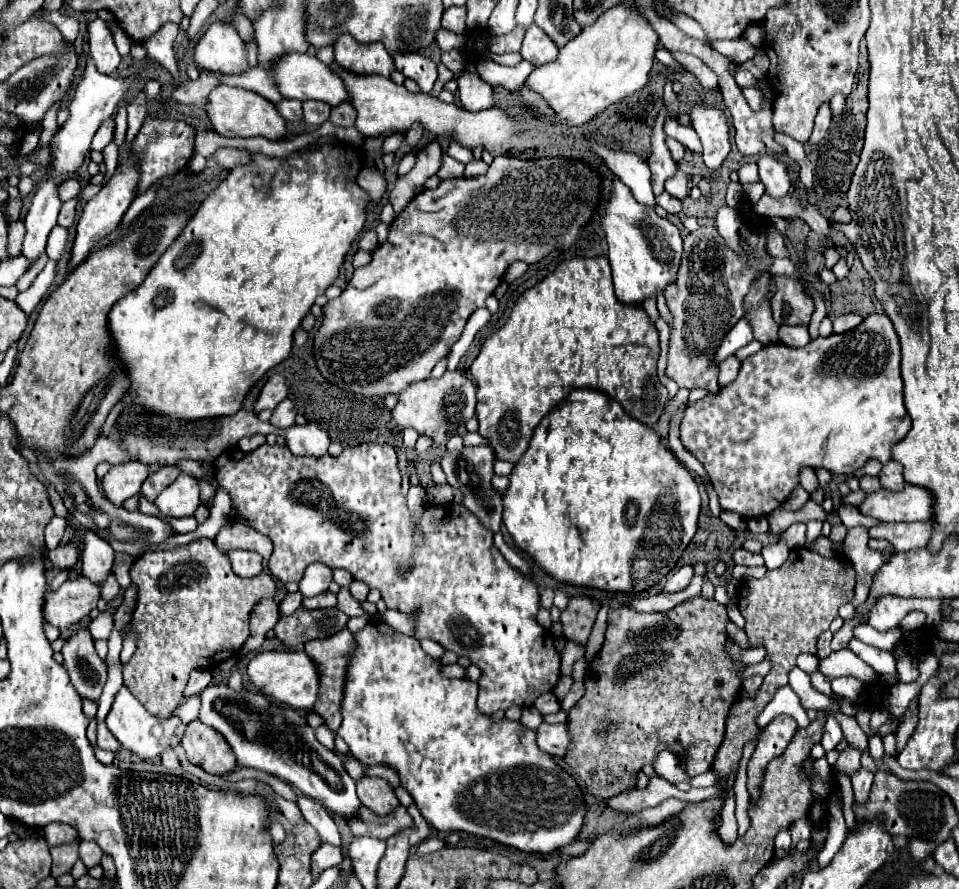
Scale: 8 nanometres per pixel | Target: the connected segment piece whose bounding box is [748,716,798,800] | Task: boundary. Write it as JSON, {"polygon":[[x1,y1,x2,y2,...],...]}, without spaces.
{"polygon":[[776,716,762,732,760,732,760,740,756,744,756,750,748,762,748,792,750,792,750,798,756,800,760,796,760,778,762,778,762,772,764,772,764,766,780,756,792,734,796,732,796,722,794,718,790,716]]}

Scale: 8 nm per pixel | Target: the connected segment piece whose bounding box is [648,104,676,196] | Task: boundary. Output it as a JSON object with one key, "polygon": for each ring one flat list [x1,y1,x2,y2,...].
{"polygon":[[662,104,656,122,652,126,652,154,648,158,648,166,652,170,652,188,658,196,664,192,664,182,676,174,676,162,672,160,668,146,666,146,666,132,664,132,664,120,670,120,672,114,666,104]]}

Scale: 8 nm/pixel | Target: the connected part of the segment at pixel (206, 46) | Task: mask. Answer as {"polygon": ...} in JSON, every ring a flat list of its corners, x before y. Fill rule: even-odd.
{"polygon":[[212,22,194,48,194,62,206,70,222,74,242,74,248,70,244,42,228,22]]}

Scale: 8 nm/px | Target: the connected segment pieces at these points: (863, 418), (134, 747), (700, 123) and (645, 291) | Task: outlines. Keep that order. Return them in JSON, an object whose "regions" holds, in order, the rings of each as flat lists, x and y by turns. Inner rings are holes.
{"regions":[[[870,314,868,318,864,318,864,322,860,326,856,326,854,330,848,330,844,334,834,334,828,338,814,338,810,340,806,346,802,348,792,348,786,346,782,342,778,344,770,344,766,348,762,348,760,352,756,352,754,356,746,358,742,362,742,370,738,374,738,378,728,384,726,388,722,388,718,394,710,394,702,400,698,400,696,404,688,406,684,420,680,424,680,438,682,444,686,444,686,448,704,464,704,468,710,474,710,480,714,484,714,490,720,498,720,506,724,510,736,512,742,518,756,518,756,516,768,516,770,512,774,512,778,506,782,506,792,490,800,484,800,470,802,468,826,468,832,474,844,474,844,476,852,476,858,468,862,468,870,458,880,460,882,464,886,464,892,458,892,446,898,444,910,430,910,416,906,412,904,406,904,386,902,386,902,376,900,376,900,342,896,336,896,330,890,322,890,318,886,314]],[[122,686,118,690,118,694,114,698,114,704,112,704,112,708,110,708,108,716,106,716,106,726,114,734,114,738,122,744,122,748,138,754,138,758,142,758,142,760,152,760,152,758,160,756,168,746,172,746,183,769,187,771,192,780,199,780,199,782,205,782,207,784,216,784,216,788,220,788,220,790,234,790,234,792,242,792,242,794,252,794,260,786,260,780,256,780,256,778,242,780,242,782,234,782,234,784,232,782,224,782,224,780,220,780,220,777,208,774,192,765,186,758,184,749,176,742,176,738,174,738,178,724,180,724,180,720,176,716,172,716,168,720,160,720,160,718,152,716,150,712,146,712,146,708,132,696,132,692,128,692,126,686]],[[692,102,690,124,702,140,704,164,710,170,718,170,730,152,730,128,724,110]],[[612,178,612,192,600,224,608,242,608,260,612,266,612,278,618,300,624,304,642,304,648,296,656,296,656,290,664,290,674,280,682,258,680,230,654,212,652,206,640,204,630,188,618,178]]]}

